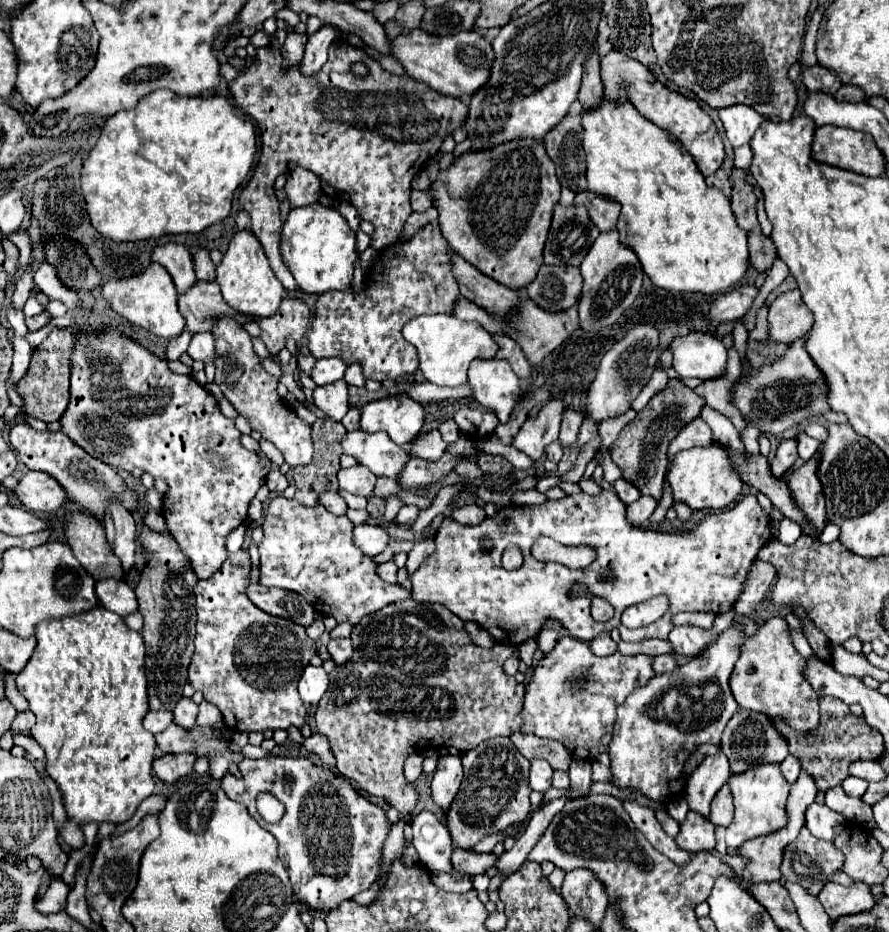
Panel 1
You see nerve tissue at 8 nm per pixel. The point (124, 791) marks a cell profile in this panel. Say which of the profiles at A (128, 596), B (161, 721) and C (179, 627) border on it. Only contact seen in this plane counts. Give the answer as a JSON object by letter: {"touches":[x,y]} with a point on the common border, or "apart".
{"A":{"touches":[110,610]},"B":{"touches":[143,725]},"C":{"touches":[145,669]}}

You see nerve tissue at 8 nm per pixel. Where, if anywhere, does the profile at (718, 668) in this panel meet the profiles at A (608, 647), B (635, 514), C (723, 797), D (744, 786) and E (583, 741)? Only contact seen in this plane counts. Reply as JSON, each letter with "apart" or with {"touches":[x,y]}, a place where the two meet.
{"A":"apart","B":"apart","C":"apart","D":"apart","E":{"touches":[622,704]}}

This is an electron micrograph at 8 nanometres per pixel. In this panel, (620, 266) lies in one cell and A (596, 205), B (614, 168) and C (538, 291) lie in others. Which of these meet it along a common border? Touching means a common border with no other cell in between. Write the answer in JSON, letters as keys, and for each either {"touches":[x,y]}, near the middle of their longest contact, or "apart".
{"A":{"touches":[608,231]},"B":{"touches":[633,252]},"C":{"touches":[582,282]}}

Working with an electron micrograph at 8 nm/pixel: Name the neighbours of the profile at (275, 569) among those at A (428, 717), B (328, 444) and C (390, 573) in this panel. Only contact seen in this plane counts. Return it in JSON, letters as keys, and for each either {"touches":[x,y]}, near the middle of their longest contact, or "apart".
{"A":{"touches":[381,608]},"B":{"touches":[304,504]},"C":{"touches":[382,578]}}

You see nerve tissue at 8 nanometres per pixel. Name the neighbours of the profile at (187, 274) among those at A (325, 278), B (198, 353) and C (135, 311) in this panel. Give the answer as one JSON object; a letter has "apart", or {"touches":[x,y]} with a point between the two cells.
{"A":"apart","B":"apart","C":{"touches":[169,274]}}

